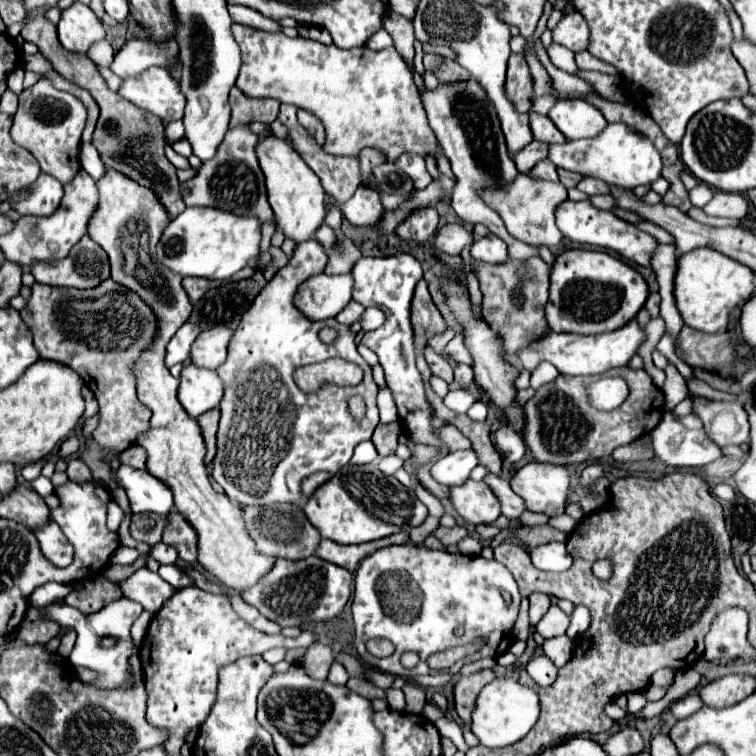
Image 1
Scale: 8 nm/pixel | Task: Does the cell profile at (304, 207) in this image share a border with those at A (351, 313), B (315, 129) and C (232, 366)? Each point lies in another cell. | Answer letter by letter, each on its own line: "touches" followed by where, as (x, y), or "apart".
A: apart
B: apart
C: touches (304, 240)

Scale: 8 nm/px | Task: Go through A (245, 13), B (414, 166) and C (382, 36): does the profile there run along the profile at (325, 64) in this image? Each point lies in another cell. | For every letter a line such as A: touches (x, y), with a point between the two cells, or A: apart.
A: touches (256, 28)
B: touches (409, 153)
C: touches (377, 50)

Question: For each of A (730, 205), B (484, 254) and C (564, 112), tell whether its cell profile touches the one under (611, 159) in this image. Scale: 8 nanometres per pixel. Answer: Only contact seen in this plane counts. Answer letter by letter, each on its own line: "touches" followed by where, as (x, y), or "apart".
A: apart
B: apart
C: touches (589, 137)

